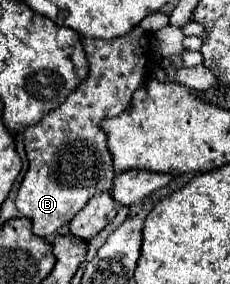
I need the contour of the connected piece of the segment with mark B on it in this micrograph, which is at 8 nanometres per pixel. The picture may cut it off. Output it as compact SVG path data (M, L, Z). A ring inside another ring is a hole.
M140 26L114 40L84 38L82 44L90 64L88 78L80 82L60 108L24 130L28 170L16 194L16 208L20 216L32 220L36 236L46 238L54 234L58 228L70 224L94 194L112 190L116 170L100 122L124 112L130 106L132 94L144 84L150 40L150 32Z

